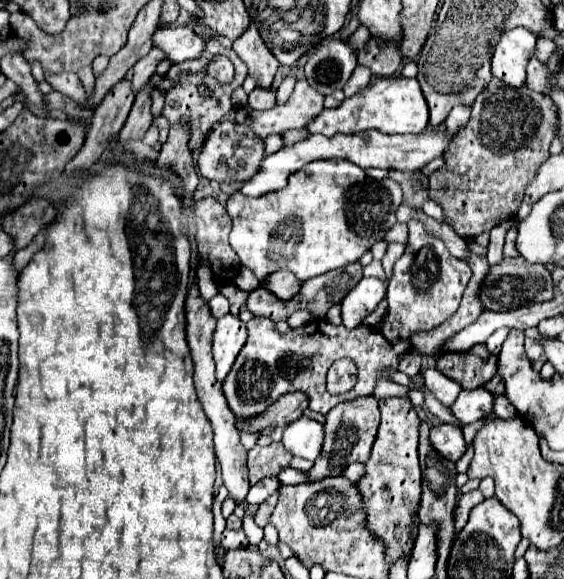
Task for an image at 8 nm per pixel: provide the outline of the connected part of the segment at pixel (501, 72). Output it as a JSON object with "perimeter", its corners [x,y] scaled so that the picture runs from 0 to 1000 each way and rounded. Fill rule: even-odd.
{"perimeter":[[[934,48],[895,52],[871,90],[871,124],[902,149],[931,145],[931,111],[949,86],[949,59]]]}

